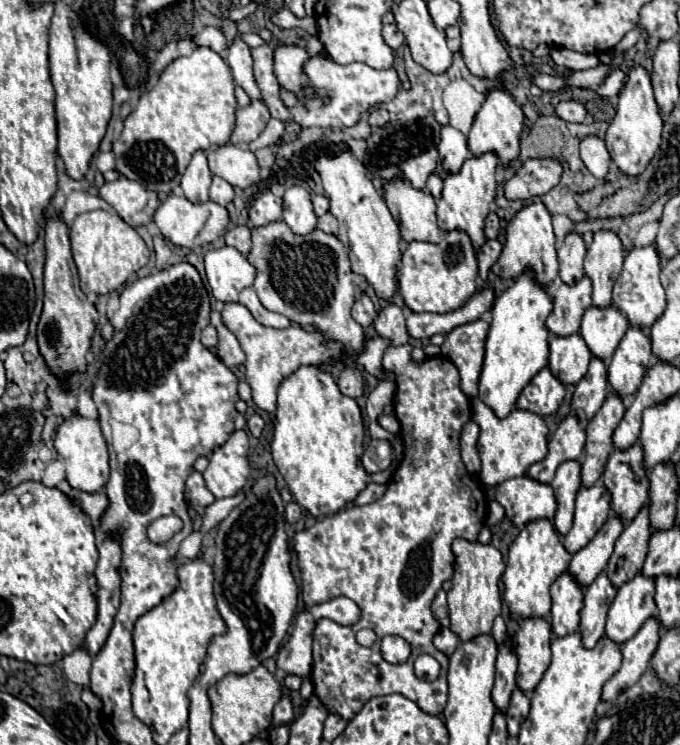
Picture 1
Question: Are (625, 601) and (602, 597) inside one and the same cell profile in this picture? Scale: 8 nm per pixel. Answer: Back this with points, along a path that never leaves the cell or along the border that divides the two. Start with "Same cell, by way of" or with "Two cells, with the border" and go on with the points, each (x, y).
Two cells, with the border (604, 636), (607, 615), (609, 614), (609, 609), (611, 608), (611, 605), (613, 604), (615, 597), (617, 596), (618, 588)

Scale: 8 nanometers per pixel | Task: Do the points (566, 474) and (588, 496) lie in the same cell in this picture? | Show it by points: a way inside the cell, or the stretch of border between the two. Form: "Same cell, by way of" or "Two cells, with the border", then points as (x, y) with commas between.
Two cells, with the border (562, 536), (565, 536), (570, 531), (570, 528), (573, 526), (576, 496), (579, 492), (579, 489), (582, 486)

